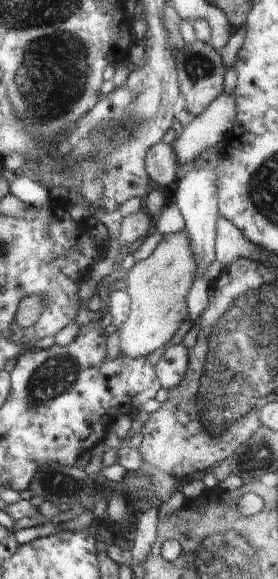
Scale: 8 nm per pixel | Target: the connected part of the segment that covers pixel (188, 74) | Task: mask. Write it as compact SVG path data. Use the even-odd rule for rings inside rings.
M202 41L185 43L176 52L175 60L178 69L178 80L181 81L182 96L184 98L182 107L190 115L199 115L223 91L223 78L227 71L226 64L212 46Z

